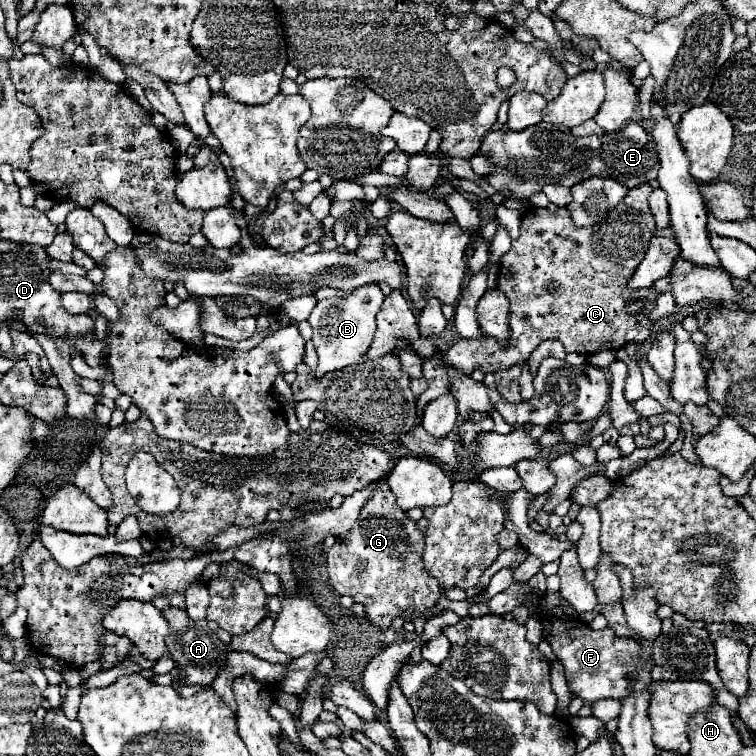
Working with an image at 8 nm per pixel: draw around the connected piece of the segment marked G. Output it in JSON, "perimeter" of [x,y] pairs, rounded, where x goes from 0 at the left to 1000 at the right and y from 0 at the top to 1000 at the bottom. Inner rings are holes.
{"perimeter":[[[516,647],[495,649],[476,676],[474,694],[444,710],[444,718],[431,729],[437,771],[450,787],[463,787],[471,798],[481,798],[487,819],[500,829],[513,829],[526,808],[566,808],[582,792],[582,774],[558,742],[561,705],[524,668]]]}

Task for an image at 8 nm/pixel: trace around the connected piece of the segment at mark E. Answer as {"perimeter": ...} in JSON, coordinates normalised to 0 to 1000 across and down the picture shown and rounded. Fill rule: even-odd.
{"perimeter":[[[828,163],[817,173],[807,179],[802,176],[796,181],[762,181],[754,176],[751,168],[741,168],[741,173],[730,176],[720,173],[717,165],[698,168],[693,176],[675,176],[661,168],[659,173],[648,173],[640,181],[638,192],[643,192],[646,208],[656,218],[656,224],[646,231],[648,245],[656,253],[672,250],[696,263],[712,255],[720,247],[720,242],[757,247],[788,231],[810,234],[825,247],[836,250],[852,239],[868,237],[873,218],[865,184],[844,163]]]}

